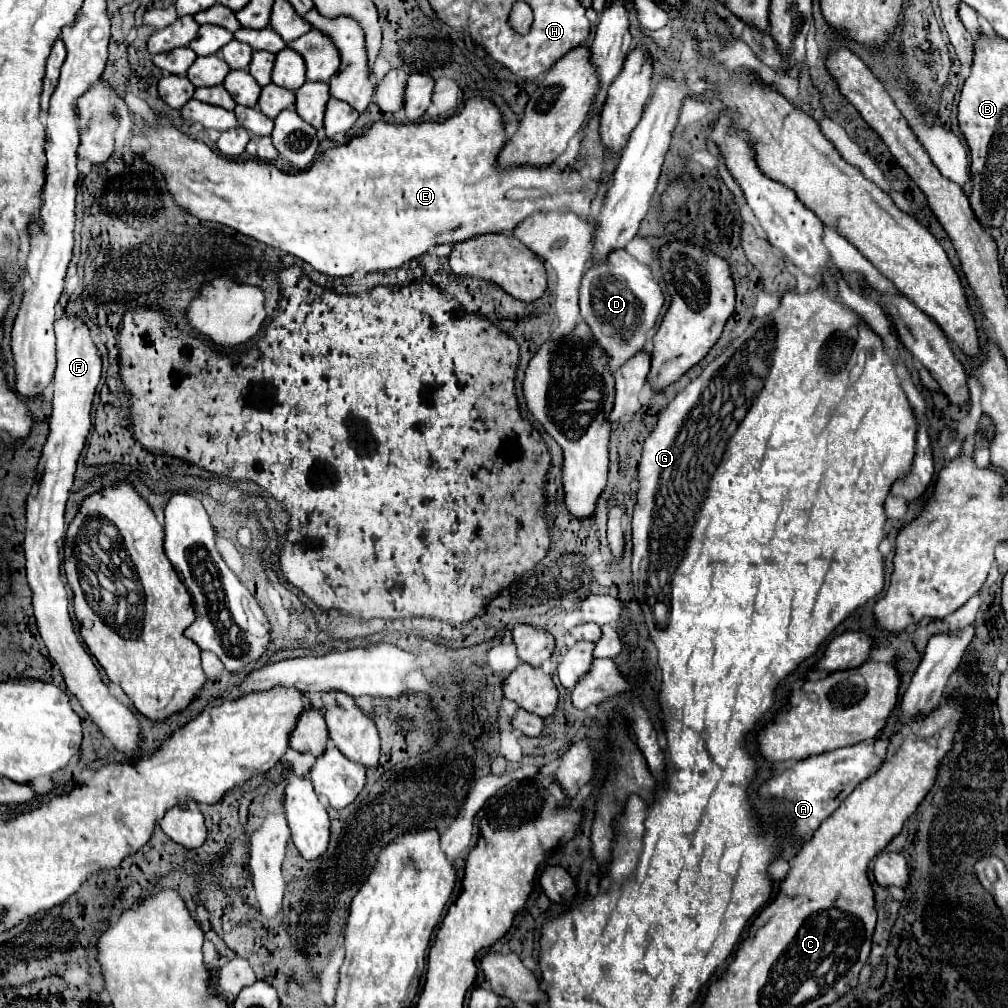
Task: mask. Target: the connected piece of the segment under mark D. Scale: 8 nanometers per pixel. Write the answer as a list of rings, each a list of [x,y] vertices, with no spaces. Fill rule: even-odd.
[[[612,250],[608,262],[590,266],[580,282],[580,312],[584,322],[592,328],[594,338],[610,356],[608,368],[616,372],[630,356],[646,346],[646,332],[656,324],[664,296],[660,284],[654,280],[650,268],[630,256],[626,250]]]

